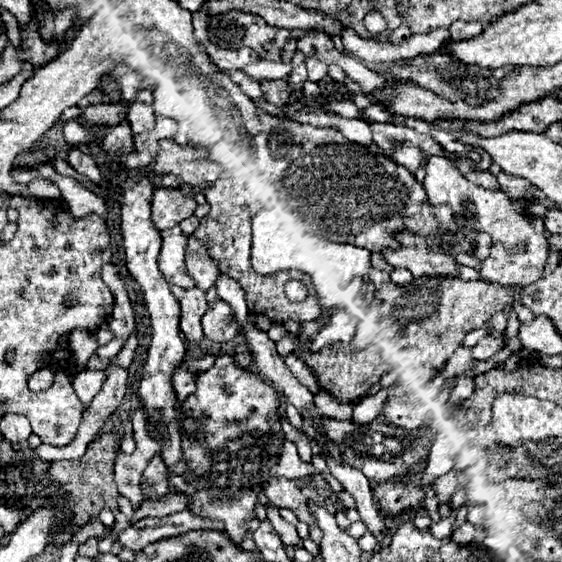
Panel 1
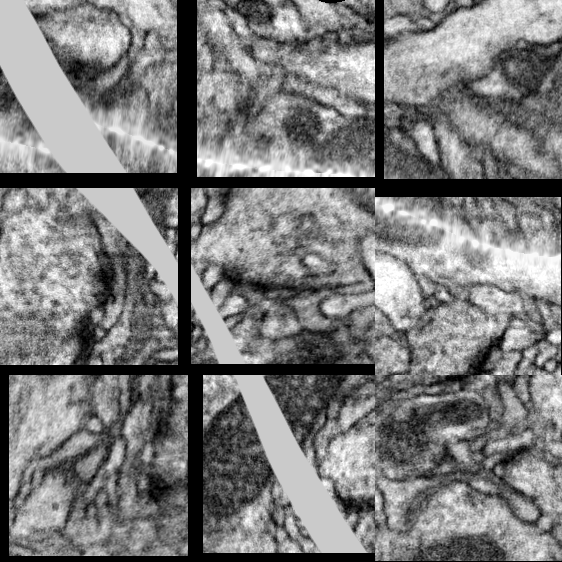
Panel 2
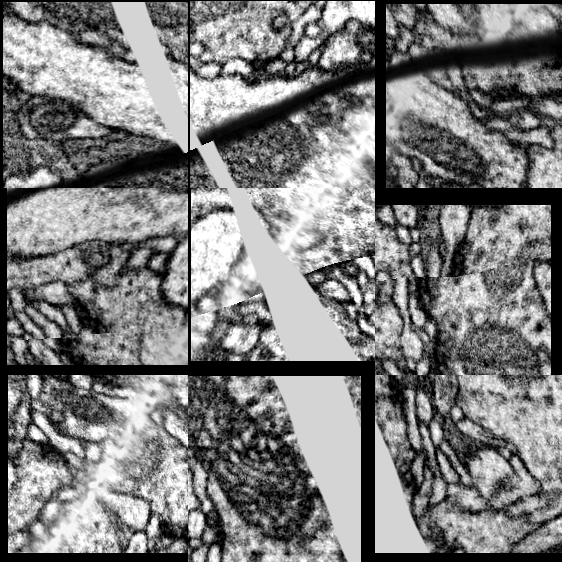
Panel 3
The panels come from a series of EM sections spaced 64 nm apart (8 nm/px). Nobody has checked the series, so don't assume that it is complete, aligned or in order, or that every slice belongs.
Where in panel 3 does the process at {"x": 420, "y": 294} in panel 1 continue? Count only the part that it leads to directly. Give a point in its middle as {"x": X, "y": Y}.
{"x": 99, "y": 339}

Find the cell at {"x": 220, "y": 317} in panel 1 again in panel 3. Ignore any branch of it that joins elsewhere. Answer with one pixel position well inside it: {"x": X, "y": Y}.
{"x": 332, "y": 290}

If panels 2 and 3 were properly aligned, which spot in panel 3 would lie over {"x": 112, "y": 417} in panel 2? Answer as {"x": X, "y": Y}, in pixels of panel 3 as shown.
{"x": 441, "y": 404}

